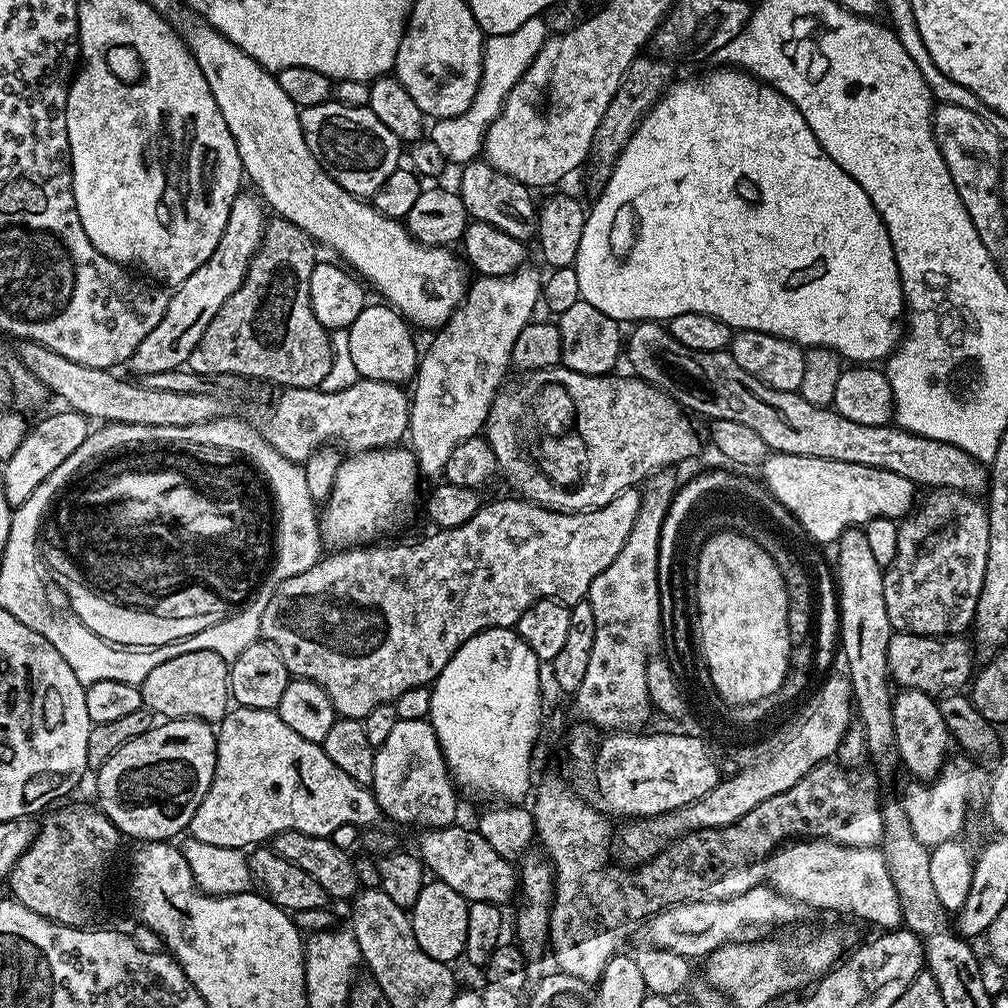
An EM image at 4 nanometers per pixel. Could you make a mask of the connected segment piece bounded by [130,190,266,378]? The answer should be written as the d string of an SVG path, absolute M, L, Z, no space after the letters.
M241 190L234 198L226 230L222 230L222 238L218 238L214 254L210 254L210 258L206 258L206 262L198 266L198 270L194 270L194 274L190 274L190 278L186 278L186 282L178 285L169 295L168 309L162 322L158 322L158 326L154 326L154 330L142 338L142 346L134 350L130 368L137 372L137 377L143 378L187 365L194 346L198 346L202 334L206 334L206 326L210 326L214 314L218 314L226 298L230 298L230 294L242 286L252 255L260 249L264 237L264 212L266 205L255 191Z

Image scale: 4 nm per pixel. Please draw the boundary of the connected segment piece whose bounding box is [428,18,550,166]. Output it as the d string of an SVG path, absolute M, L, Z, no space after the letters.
M537 18L526 22L526 26L518 26L514 34L489 36L485 39L482 78L478 94L474 94L474 102L462 115L435 121L428 130L428 138L436 144L447 163L463 166L481 155L486 130L492 125L494 118L498 118L505 98L518 82L518 78L522 78L524 71L530 67L532 59L549 35L550 29L542 21L543 19Z

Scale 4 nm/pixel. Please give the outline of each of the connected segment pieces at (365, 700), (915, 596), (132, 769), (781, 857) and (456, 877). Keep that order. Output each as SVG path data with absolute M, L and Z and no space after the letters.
M639 487L627 488L622 490L622 494L618 494L618 498L614 498L606 506L592 509L591 512L555 512L519 498L496 500L493 504L485 503L481 506L468 522L457 528L433 531L433 536L428 536L417 544L388 544L385 548L353 546L328 554L332 556L325 555L314 566L310 566L310 570L302 570L302 574L294 574L294 578L286 578L275 585L276 593L273 591L269 595L266 610L262 610L260 635L274 646L274 650L278 650L278 658L282 658L289 677L309 680L326 690L326 698L330 698L337 717L364 720L375 707L393 703L399 696L406 694L406 690L428 688L438 678L438 674L442 674L446 662L450 662L457 650L479 632L485 632L488 628L515 629L518 618L522 618L528 607L537 604L539 600L553 599L571 606L585 599L590 590L590 582L594 582L594 578L598 578L598 574L602 574L602 570L606 570L606 566L610 566L610 562L618 558L626 538L630 538L634 518L638 518L641 495Z
M952 488L925 491L919 503L899 521L898 550L894 554L894 562L884 569L886 614L890 614L893 629L912 632L915 636L941 638L958 636L971 629L972 619L976 617L978 594L984 585L986 550L989 546L988 509L977 497Z
M164 720L146 734L122 746L95 773L98 807L117 830L125 837L133 836L136 842L168 842L187 829L194 810L206 798L216 769L216 732L206 720Z
M796 838L777 848L768 857L766 880L775 892L789 896L801 905L810 904L814 908L826 908L830 912L849 912L852 916L877 924L877 929L880 930L895 930L904 922L894 878L890 878L886 858L879 847L851 848L836 843L832 838Z
M460 827L429 828L421 831L418 849L421 864L437 881L450 886L471 903L506 905L507 900L511 896L513 899L518 892L518 872L513 861L502 859L494 846L490 846L490 842L486 842L486 838L482 838L475 827Z

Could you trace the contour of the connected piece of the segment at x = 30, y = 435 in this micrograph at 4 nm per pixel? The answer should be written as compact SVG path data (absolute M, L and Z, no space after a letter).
M63 411L38 421L33 428L31 425L25 431L18 450L14 450L14 454L10 454L10 458L3 461L4 480L2 480L2 486L6 490L6 502L13 510L22 502L26 502L26 498L30 498L30 494L34 494L35 488L63 460L70 458L70 454L74 454L74 450L78 450L78 446L82 446L82 442L87 438L90 431L88 417L80 412Z

